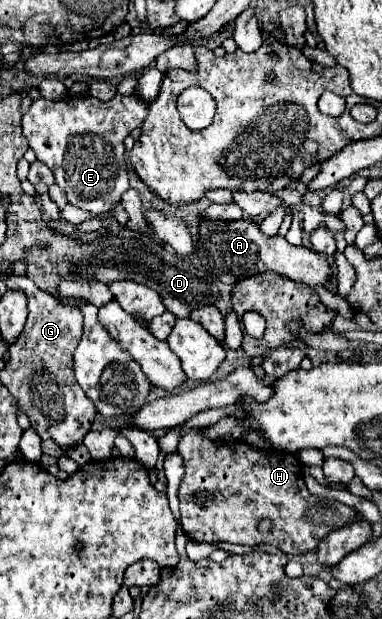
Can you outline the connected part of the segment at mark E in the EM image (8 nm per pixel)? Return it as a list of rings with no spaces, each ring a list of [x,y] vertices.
[[[117,92],[107,102],[101,102],[89,94],[87,96],[65,96],[63,100],[55,100],[55,102],[39,98],[31,104],[29,112],[23,116],[23,136],[29,140],[29,146],[37,154],[37,160],[41,160],[43,164],[51,168],[51,172],[55,174],[55,184],[65,190],[69,204],[87,210],[91,216],[111,212],[119,220],[119,224],[125,226],[129,216],[125,208],[121,206],[121,194],[129,190],[129,176],[127,176],[127,166],[123,160],[125,158],[123,140],[135,128],[143,126],[147,112],[149,112],[149,102],[145,102],[137,92],[131,92],[131,94]]]

